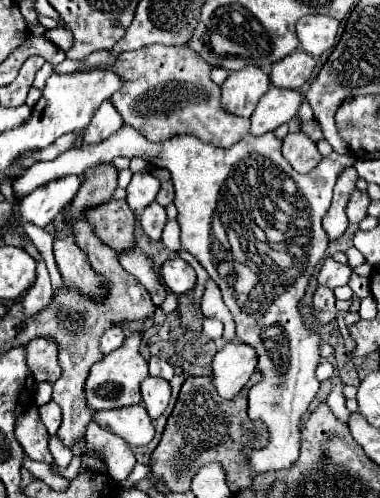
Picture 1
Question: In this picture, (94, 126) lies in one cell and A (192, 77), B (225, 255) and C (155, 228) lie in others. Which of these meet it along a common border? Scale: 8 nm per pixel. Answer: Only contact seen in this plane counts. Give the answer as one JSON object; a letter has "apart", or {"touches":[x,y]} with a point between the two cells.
{"A":{"touches":[117,111]},"B":{"touches":[105,139]},"C":"apart"}

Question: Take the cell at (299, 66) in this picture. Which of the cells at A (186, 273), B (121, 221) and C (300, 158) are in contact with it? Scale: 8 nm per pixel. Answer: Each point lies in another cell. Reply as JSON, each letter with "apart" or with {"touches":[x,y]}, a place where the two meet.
{"A":"apart","B":"apart","C":"apart"}

